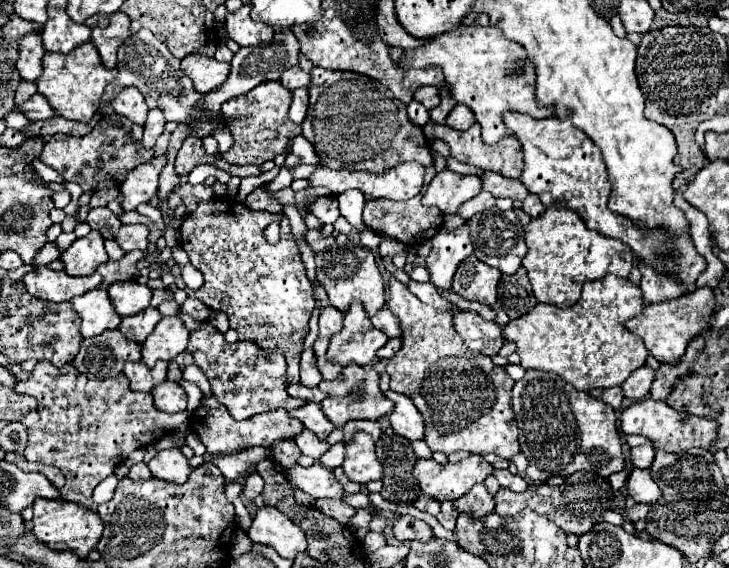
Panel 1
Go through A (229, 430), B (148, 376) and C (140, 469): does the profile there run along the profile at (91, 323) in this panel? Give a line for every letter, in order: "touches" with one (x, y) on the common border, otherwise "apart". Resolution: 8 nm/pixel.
A: apart
B: apart
C: apart

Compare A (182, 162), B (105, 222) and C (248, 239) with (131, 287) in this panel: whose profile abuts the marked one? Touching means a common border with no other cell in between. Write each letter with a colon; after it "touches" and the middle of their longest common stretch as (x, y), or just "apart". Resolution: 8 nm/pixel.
A: apart
B: apart
C: apart

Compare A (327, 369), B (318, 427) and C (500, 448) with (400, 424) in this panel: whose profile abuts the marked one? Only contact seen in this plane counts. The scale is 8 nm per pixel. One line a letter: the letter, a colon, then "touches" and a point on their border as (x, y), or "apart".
A: apart
B: apart
C: touches (414, 406)

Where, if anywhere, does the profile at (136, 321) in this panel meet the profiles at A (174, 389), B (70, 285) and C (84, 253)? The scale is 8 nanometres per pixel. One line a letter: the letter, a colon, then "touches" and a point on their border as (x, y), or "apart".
A: apart
B: apart
C: apart

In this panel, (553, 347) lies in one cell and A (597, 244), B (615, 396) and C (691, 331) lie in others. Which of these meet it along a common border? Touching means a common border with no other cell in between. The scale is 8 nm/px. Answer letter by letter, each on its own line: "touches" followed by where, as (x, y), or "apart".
A: touches (581, 291)
B: touches (604, 387)
C: touches (635, 334)

